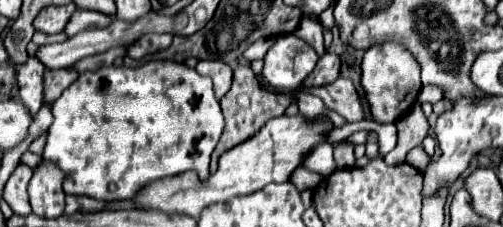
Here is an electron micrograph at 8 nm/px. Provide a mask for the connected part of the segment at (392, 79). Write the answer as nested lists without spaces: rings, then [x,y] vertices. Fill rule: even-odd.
[[[395,43],[373,45],[363,55],[361,87],[365,91],[365,99],[369,103],[369,111],[373,115],[373,121],[395,123],[415,105],[417,95],[421,91],[419,63],[401,45],[395,45]]]

